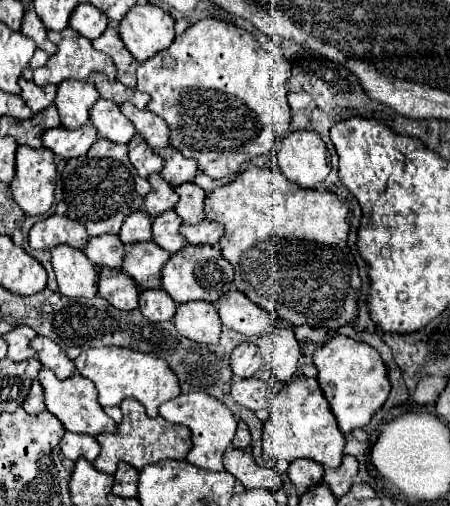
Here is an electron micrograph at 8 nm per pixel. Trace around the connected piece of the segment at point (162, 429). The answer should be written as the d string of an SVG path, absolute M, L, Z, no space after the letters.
M124 399L120 403L120 409L124 413L122 423L118 425L116 433L100 433L96 439L102 447L100 455L94 461L94 467L102 473L114 473L116 465L120 461L130 463L138 471L150 463L162 461L162 459L186 459L188 451L192 449L192 439L190 439L190 429L184 425L174 425L168 423L162 417L150 419L144 411L144 405L136 399Z

